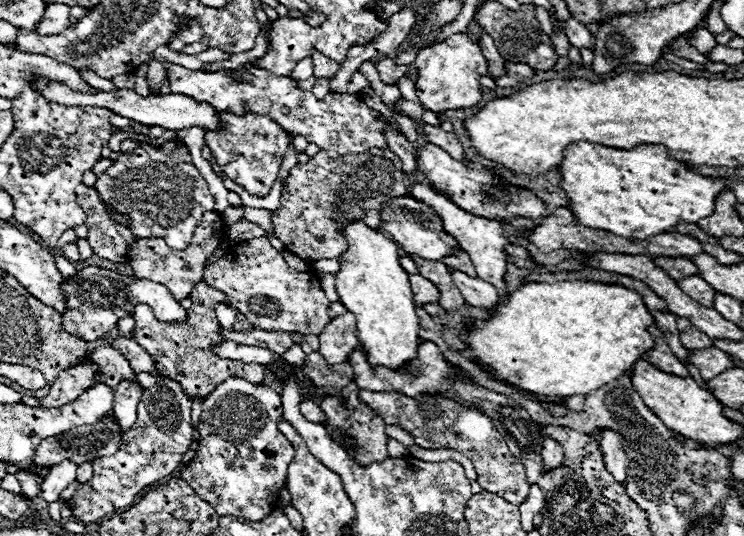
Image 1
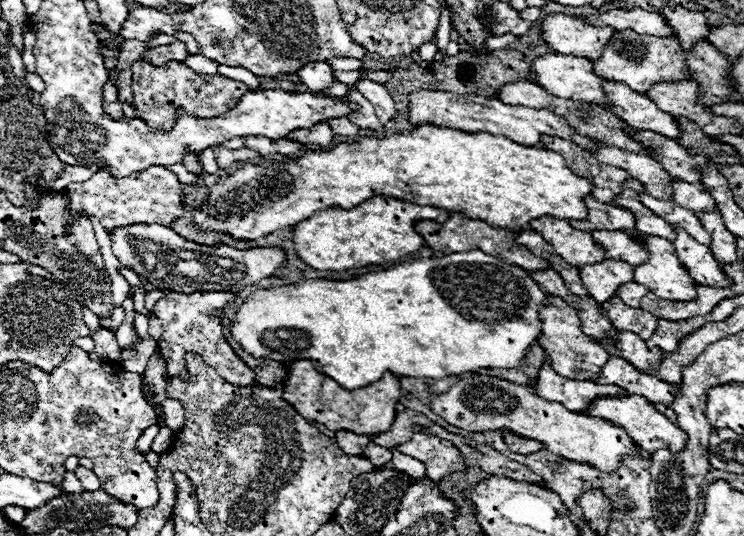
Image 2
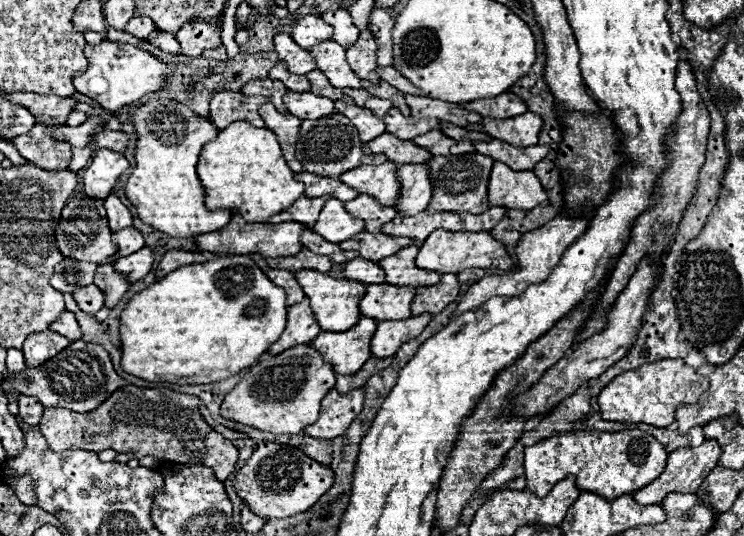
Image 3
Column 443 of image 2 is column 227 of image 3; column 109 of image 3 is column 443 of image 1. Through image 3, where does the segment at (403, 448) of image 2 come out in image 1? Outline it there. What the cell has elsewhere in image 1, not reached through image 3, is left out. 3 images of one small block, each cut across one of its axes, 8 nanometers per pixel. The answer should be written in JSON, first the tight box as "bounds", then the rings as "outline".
{"bounds":[360,390,530,506],"outline":[[[360,390],[360,400],[368,404],[376,414],[380,414],[386,420],[386,424],[396,424],[408,430],[416,438],[418,446],[430,450],[448,448],[468,456],[474,462],[474,468],[480,476],[478,484],[484,490],[496,492],[498,496],[504,496],[504,500],[516,506],[528,498],[530,484],[526,480],[524,466],[510,454],[504,438],[498,434],[498,430],[494,428],[492,420],[486,414],[478,410],[468,410],[452,400],[446,400],[442,396],[430,396],[430,394],[408,398],[404,394]]]}

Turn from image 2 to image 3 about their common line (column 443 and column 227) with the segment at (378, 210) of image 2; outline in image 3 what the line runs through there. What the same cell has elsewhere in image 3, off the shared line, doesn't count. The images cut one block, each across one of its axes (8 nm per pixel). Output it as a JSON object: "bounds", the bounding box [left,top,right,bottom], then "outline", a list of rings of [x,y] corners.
{"bounds":[126,98,232,240],"outline":[[[150,98],[148,102],[144,102],[142,108],[132,112],[132,122],[136,124],[136,132],[138,132],[136,154],[134,154],[136,168],[126,182],[126,196],[136,206],[138,218],[144,224],[150,224],[172,238],[186,238],[186,240],[224,228],[232,218],[232,210],[208,210],[204,204],[206,192],[196,174],[196,164],[202,146],[212,142],[218,136],[218,128],[214,128],[210,120],[196,116],[190,108],[184,108],[182,104],[176,104],[174,100],[168,98]]]}

